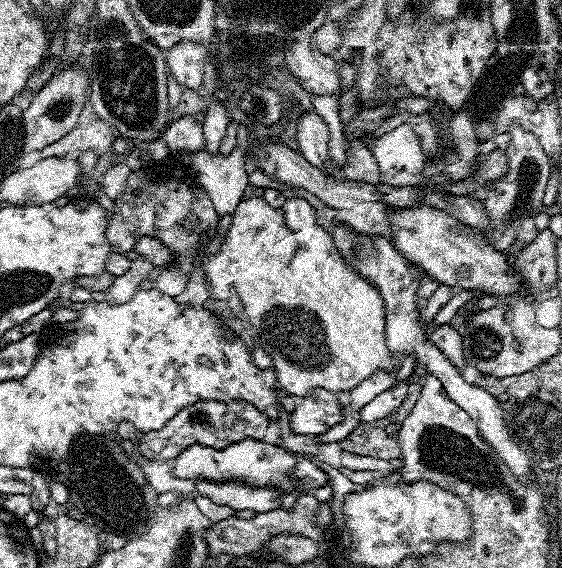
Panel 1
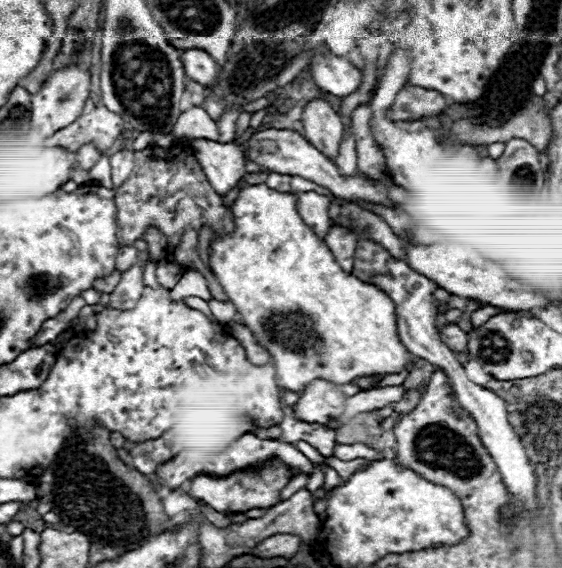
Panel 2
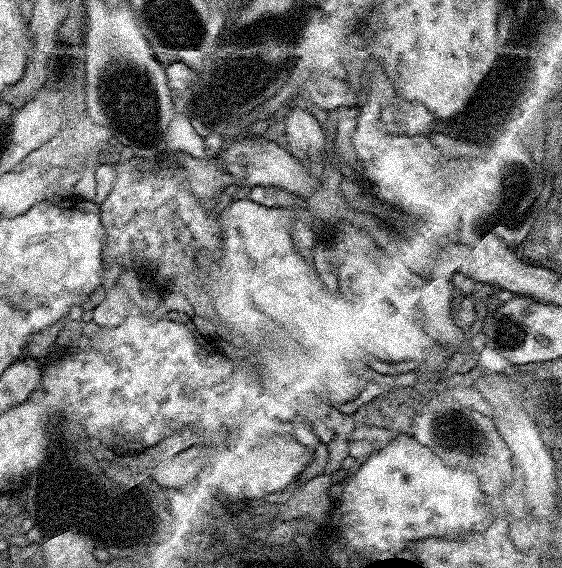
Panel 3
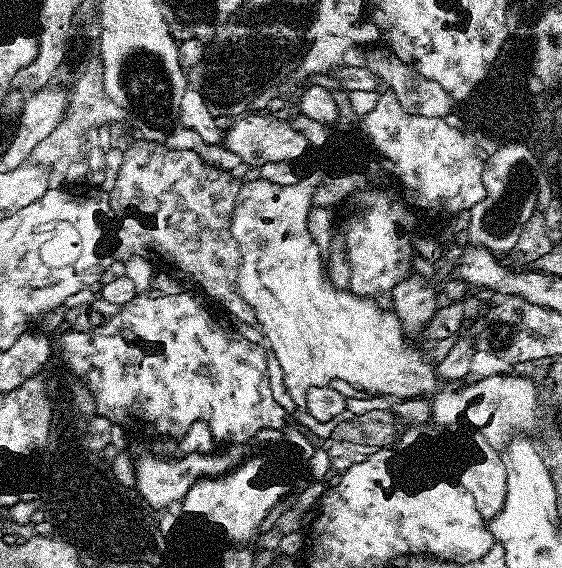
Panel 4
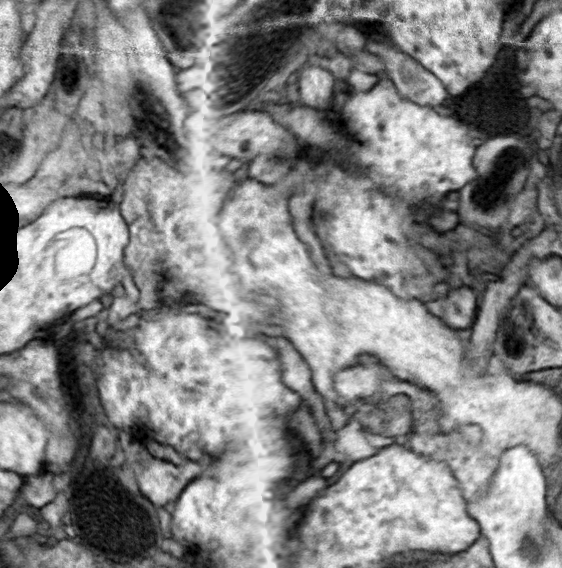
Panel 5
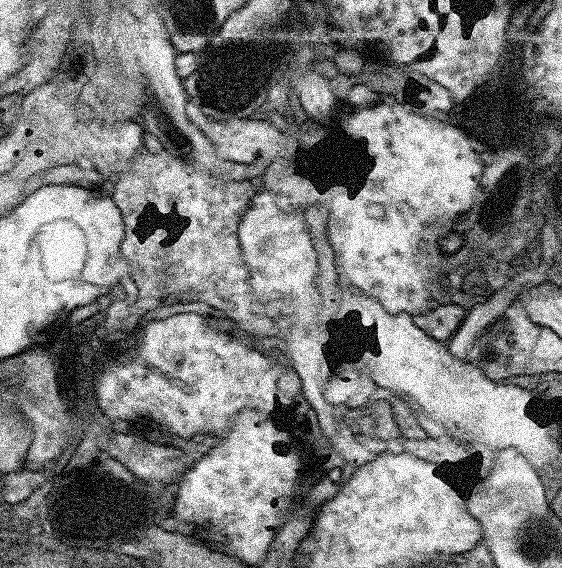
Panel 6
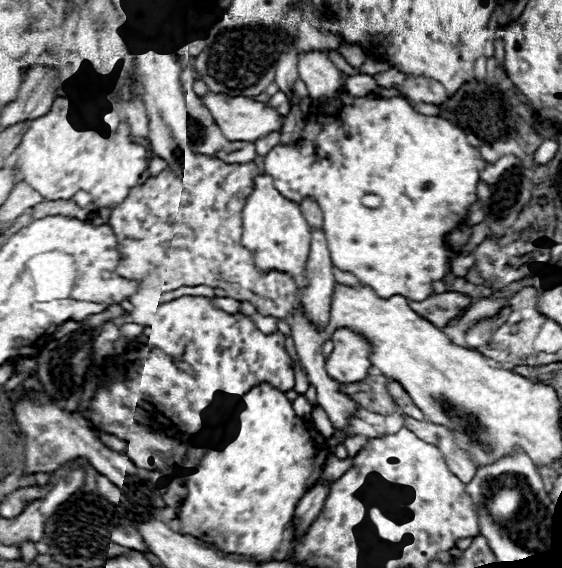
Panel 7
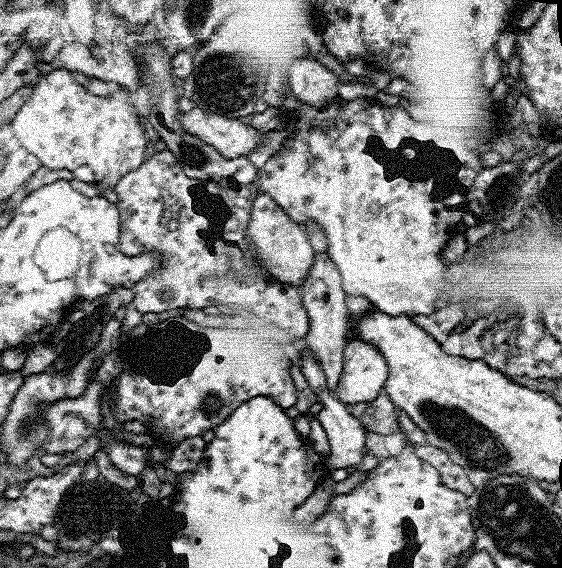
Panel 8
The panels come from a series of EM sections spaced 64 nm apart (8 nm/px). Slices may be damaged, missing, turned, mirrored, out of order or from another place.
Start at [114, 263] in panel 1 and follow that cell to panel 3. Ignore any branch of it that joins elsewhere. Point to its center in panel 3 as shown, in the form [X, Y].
[112, 277]

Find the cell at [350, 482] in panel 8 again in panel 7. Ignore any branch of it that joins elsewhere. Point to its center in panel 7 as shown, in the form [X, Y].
[334, 469]

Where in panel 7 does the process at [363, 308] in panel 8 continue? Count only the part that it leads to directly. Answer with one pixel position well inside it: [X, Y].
[345, 278]

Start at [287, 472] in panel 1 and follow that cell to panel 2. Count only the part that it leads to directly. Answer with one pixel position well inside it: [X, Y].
[249, 452]

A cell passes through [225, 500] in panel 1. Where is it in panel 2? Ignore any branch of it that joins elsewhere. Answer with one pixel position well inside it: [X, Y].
[240, 493]

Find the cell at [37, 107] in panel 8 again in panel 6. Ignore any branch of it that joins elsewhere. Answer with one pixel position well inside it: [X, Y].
[112, 149]

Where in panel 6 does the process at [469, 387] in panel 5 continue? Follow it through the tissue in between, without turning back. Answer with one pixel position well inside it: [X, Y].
[451, 400]

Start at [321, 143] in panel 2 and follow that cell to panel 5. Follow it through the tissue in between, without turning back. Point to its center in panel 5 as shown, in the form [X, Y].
[317, 89]

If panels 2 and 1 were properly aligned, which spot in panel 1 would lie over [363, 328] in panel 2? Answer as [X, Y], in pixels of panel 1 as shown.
[359, 334]

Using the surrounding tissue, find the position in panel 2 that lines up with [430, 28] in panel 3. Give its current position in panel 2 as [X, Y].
[445, 13]

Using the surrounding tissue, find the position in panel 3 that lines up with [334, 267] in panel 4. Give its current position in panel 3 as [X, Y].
[322, 281]

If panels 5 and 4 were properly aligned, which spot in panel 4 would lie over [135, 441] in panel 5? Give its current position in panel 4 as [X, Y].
[130, 433]

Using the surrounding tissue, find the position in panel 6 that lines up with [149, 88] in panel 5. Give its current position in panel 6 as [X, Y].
[153, 72]

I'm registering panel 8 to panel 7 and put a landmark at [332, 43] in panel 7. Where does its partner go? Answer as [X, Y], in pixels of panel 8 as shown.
[326, 54]

